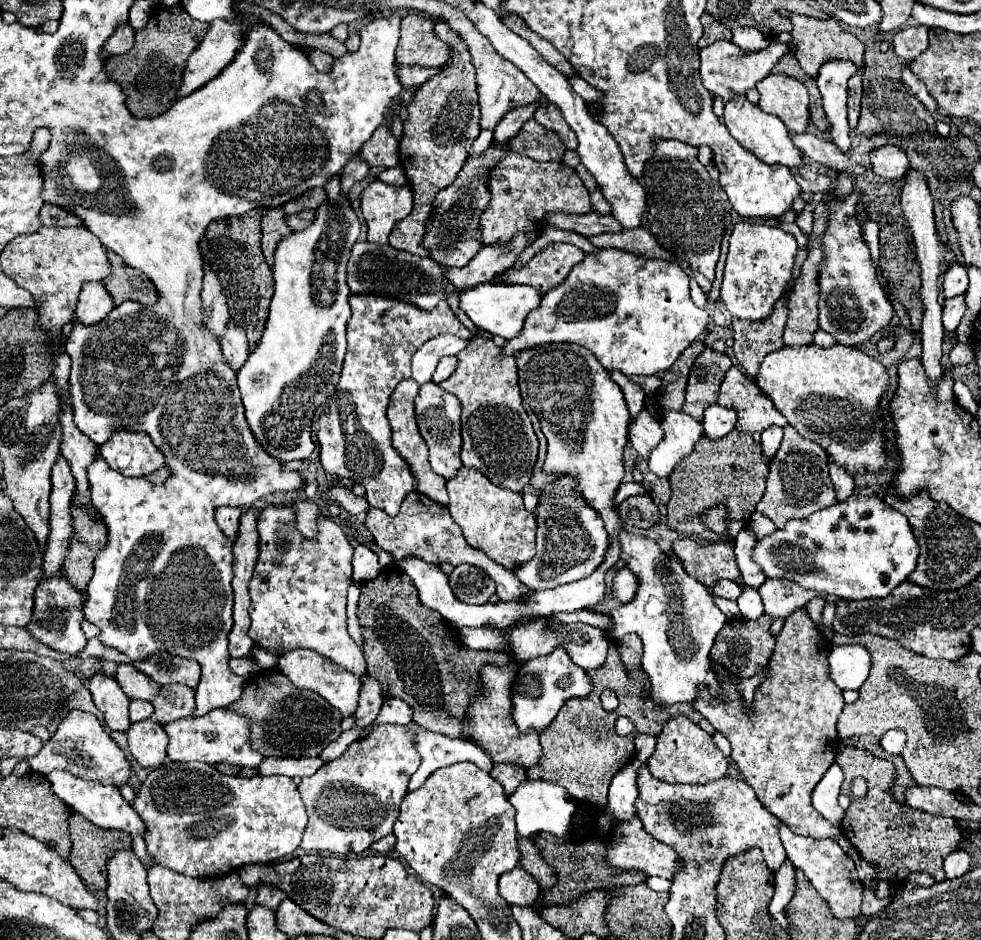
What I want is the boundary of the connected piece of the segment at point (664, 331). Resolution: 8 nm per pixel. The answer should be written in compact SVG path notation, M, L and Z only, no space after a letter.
M612 248L612 250L598 250L598 254L586 254L586 258L576 264L568 278L558 284L556 288L552 288L550 292L544 294L544 300L540 302L540 306L536 310L530 312L530 316L526 318L526 324L524 324L524 332L520 332L520 336L508 340L502 348L502 354L504 356L512 356L514 352L522 350L522 348L532 348L532 346L540 346L540 344L548 344L548 342L574 342L574 344L580 344L580 346L586 346L588 350L592 350L592 354L598 358L598 362L606 368L606 370L618 370L626 376L652 376L652 374L658 374L660 370L668 370L676 358L684 352L684 348L688 348L700 334L702 330L708 326L708 314L706 310L700 310L698 306L692 304L690 300L690 276L678 266L678 264L670 264L666 260L656 260L656 258L644 258L644 256L636 256L636 254L628 254L624 250L618 250L618 248Z

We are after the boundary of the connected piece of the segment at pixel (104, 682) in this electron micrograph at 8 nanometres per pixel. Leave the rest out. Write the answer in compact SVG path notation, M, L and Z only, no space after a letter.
M94 674L88 678L88 690L92 694L96 708L104 714L106 724L112 730L126 732L130 728L130 718L128 718L130 700L126 698L118 682L104 674Z

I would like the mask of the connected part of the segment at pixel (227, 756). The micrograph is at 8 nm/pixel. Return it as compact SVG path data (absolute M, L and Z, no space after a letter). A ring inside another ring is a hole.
M226 708L212 710L202 718L182 718L164 726L170 744L168 744L168 758L174 762L190 762L200 760L206 764L234 764L242 768L256 768L262 762L262 754L250 748L250 730L246 716L238 716L238 712L230 712Z

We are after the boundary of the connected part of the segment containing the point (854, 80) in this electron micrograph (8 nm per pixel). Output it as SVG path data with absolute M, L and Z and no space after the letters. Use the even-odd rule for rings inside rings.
M856 74L850 78L850 90L848 90L848 124L850 124L850 128L856 128L856 124L858 124L860 98L862 98L862 76Z

